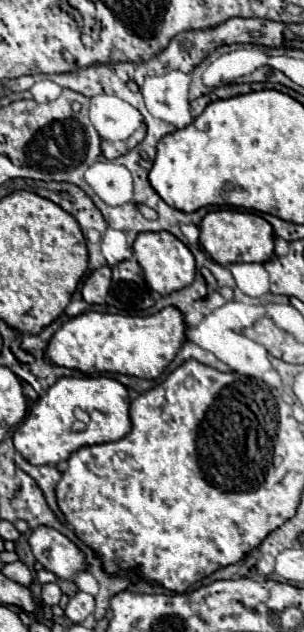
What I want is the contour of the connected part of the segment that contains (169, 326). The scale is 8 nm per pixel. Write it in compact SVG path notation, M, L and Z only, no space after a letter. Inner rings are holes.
M165 307L155 315L111 315L111 313L81 313L73 319L69 319L61 329L53 335L51 345L47 345L47 359L55 365L69 367L69 369L79 369L85 375L95 375L95 373L123 373L123 375L135 375L141 379L157 379L163 369L173 361L177 351L187 339L187 325L183 319L183 313L177 307Z

